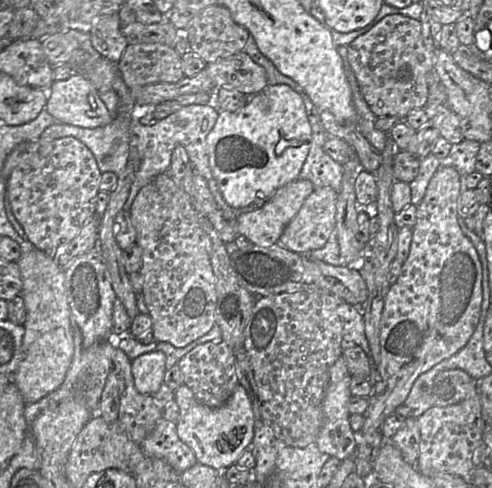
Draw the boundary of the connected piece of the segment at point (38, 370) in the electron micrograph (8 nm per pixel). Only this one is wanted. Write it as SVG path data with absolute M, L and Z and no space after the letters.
M34 247L21 253L17 261L27 310L22 341L22 361L13 374L25 404L35 403L56 390L64 381L74 355L73 317L65 288L65 274L57 261L44 251Z

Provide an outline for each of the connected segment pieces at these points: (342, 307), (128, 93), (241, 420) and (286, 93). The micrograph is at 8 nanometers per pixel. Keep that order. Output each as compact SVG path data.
M341 301L337 313L342 323L343 347L360 346L370 357L370 347L359 307Z
M118 74L113 82L113 90L119 96L120 104L118 112L111 123L97 128L82 128L55 121L55 123L44 130L40 139L52 141L68 136L74 137L85 144L92 152L101 173L110 171L121 174L124 171L131 154L131 112L134 108L135 100L131 89L126 85L120 74Z
M184 384L174 391L174 398L180 409L177 434L192 449L198 463L224 471L249 449L254 436L255 418L249 396L241 384L236 386L231 397L219 408L200 403L193 391Z
M286 84L267 85L262 91L251 96L246 105L237 112L219 110L217 121L207 136L209 164L218 187L229 206L235 210L248 209L256 199L269 199L281 186L298 179L306 157L310 151L312 129L309 123L302 96Z

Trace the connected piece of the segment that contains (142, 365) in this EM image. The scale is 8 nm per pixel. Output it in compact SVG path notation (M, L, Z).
M152 351L132 360L132 375L138 392L154 395L164 383L166 356L162 351Z

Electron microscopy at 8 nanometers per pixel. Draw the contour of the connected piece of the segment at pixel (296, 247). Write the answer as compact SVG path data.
M330 187L313 189L284 228L278 243L299 254L322 248L335 228L338 193Z

